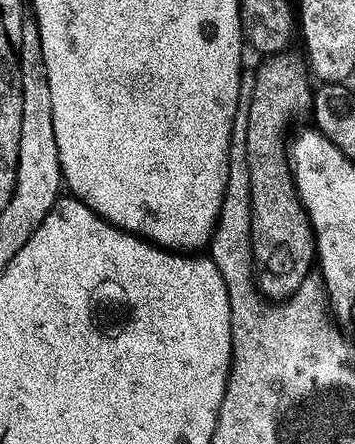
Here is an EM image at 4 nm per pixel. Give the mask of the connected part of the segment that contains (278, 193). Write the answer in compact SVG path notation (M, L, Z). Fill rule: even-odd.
M282 51L261 60L254 75L254 96L248 104L252 118L244 158L250 170L250 248L258 270L258 290L270 301L285 301L296 294L316 263L314 230L294 188L286 137L293 119L311 114L314 100L312 72L307 60L296 51Z

